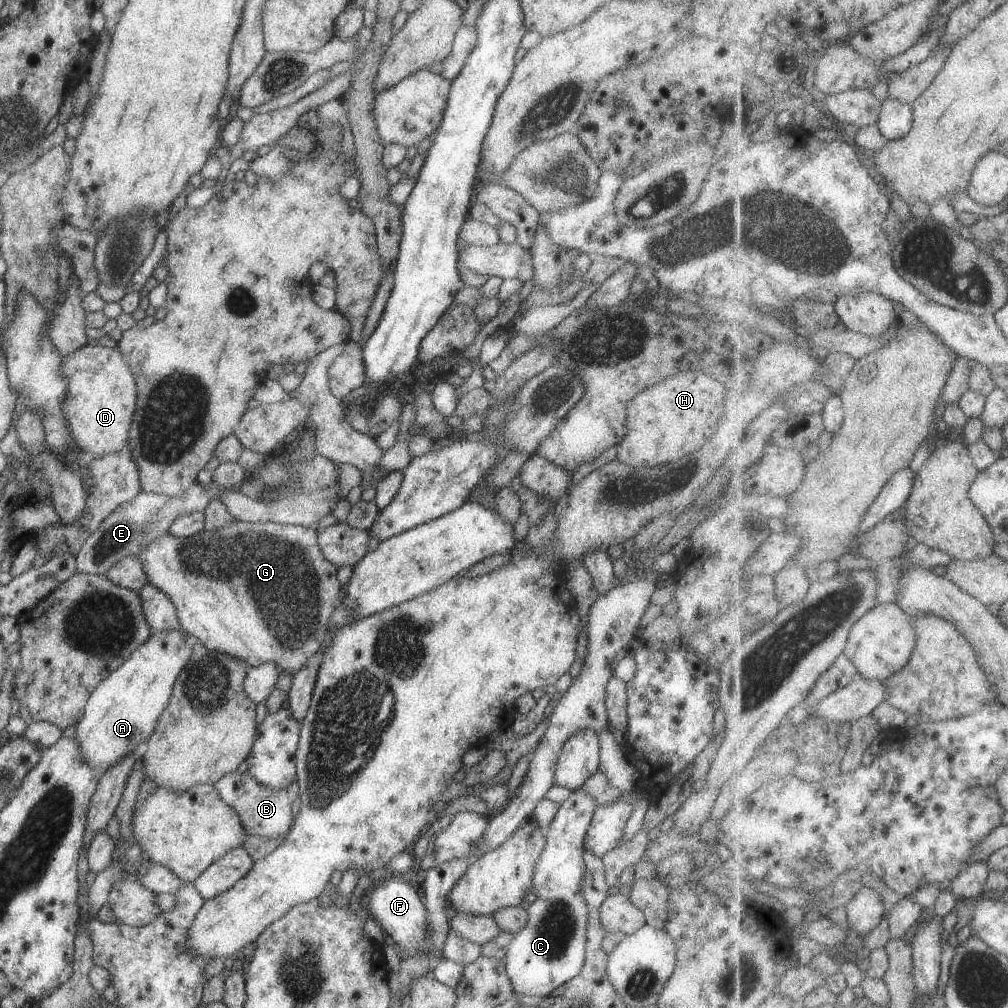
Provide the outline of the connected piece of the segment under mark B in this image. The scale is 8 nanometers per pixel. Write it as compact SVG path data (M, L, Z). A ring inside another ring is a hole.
M230 773L214 784L221 799L229 804L239 816L246 834L256 834L262 838L282 838L290 832L293 795L288 789L275 789L264 786L248 773Z

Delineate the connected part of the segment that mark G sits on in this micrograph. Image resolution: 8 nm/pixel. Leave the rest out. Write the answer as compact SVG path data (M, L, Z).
M234 520L232 524L215 531L202 530L195 539L178 538L169 533L163 534L153 540L139 557L142 559L142 566L150 584L167 594L174 603L181 626L180 629L187 635L198 638L198 642L204 645L204 648L207 648L208 651L224 653L243 661L250 667L259 667L264 663L272 663L279 670L279 674L288 674L288 676L294 677L309 662L313 654L322 650L323 643L330 634L331 616L338 607L341 582L337 579L338 567L324 558L318 546L317 530L315 528L283 525L272 521L249 523L248 521Z

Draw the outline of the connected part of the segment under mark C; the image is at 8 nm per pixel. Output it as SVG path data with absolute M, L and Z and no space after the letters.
M580 789L572 791L568 798L559 804L558 812L546 834L544 850L535 866L531 890L538 896L527 909L528 920L520 932L513 934L503 959L514 994L536 994L548 996L555 988L573 979L585 964L588 907L583 901L581 882L585 871L583 840L597 807L596 799Z

